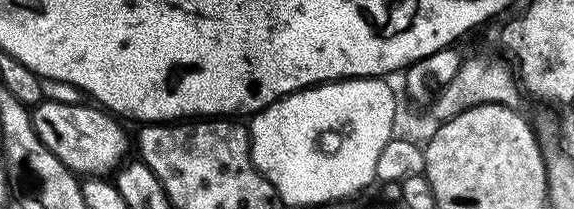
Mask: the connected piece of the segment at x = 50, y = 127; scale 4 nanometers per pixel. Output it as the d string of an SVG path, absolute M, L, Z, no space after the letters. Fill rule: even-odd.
M38 103L31 111L33 129L42 141L67 168L79 177L107 177L124 162L127 154L127 135L123 132L124 124L118 118L112 117L106 110L98 106L86 107L83 103Z

